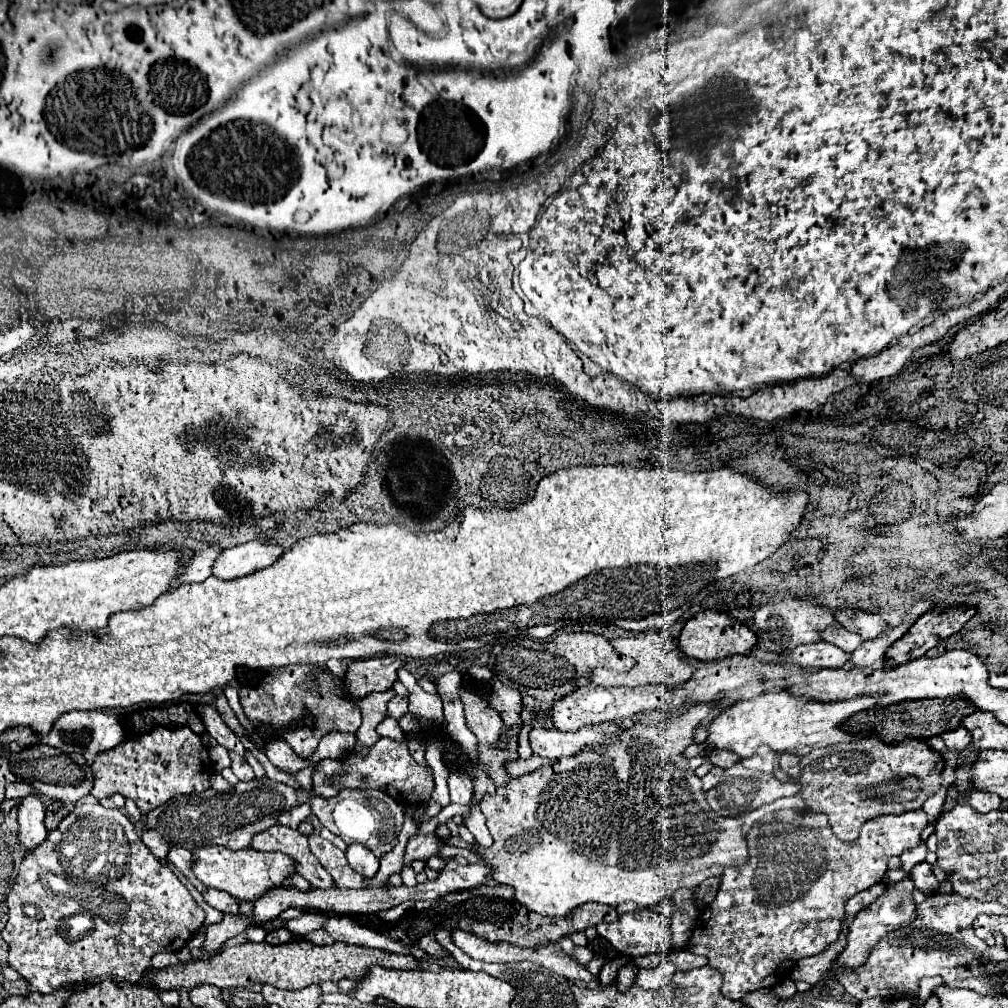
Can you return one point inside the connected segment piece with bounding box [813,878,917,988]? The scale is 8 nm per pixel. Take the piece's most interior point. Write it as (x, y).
(895, 909)

